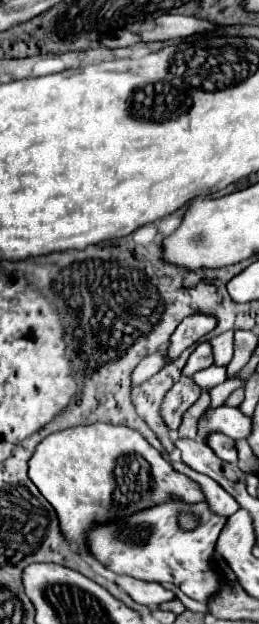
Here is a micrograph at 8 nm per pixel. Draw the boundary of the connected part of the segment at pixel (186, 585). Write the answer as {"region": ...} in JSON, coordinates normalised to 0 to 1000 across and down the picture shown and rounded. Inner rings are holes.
{"region":[[[668,798],[583,817],[490,827],[483,833],[367,843],[336,856],[344,881],[390,907],[452,920],[490,920],[575,933],[668,933],[730,958],[799,962],[846,946],[846,933],[815,907],[815,891],[830,881],[830,869],[869,843],[869,833],[876,830],[822,824],[792,804],[730,811]],[[707,821],[730,821],[768,830],[761,846],[707,849],[691,843],[691,824]]]}

